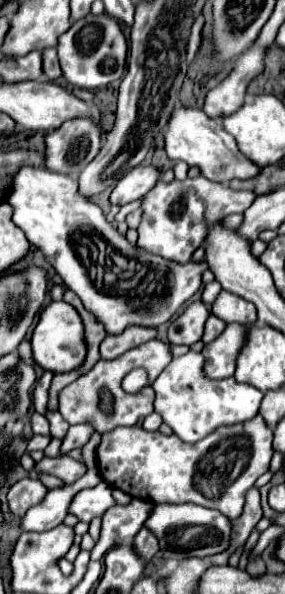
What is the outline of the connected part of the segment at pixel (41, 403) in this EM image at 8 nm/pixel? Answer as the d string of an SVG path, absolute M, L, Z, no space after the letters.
M43 372L41 378L35 382L33 388L33 406L39 414L47 414L47 396L49 396L49 384L51 384L53 374L51 372Z

